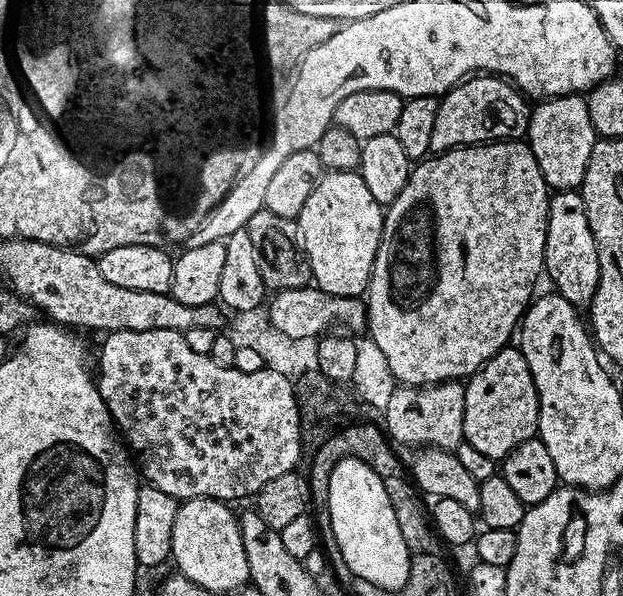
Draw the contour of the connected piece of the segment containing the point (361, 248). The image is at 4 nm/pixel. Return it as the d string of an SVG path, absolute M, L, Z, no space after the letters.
M357 170L322 173L295 221L309 253L312 281L317 289L344 298L364 295L369 288L375 252L379 252L381 229L385 223L382 203L375 200L364 176Z

